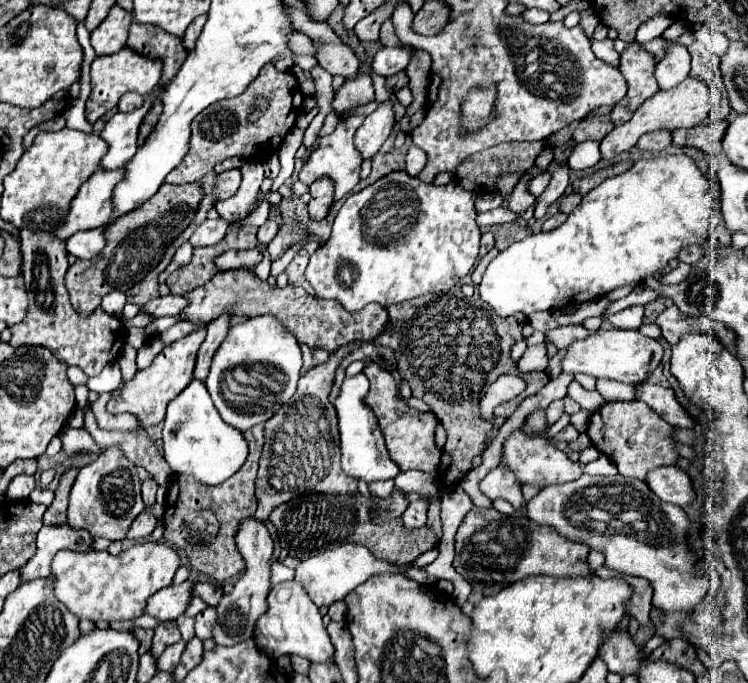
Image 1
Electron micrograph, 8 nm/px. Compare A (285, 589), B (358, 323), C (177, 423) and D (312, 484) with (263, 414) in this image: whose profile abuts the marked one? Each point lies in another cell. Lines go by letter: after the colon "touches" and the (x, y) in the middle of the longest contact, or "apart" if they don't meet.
A: apart
B: touches (280, 323)
C: touches (218, 410)
D: touches (286, 402)

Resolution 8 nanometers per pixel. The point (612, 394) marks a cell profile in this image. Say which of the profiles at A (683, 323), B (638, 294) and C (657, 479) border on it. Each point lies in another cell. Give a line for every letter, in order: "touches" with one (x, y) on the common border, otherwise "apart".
A: apart
B: apart
C: apart

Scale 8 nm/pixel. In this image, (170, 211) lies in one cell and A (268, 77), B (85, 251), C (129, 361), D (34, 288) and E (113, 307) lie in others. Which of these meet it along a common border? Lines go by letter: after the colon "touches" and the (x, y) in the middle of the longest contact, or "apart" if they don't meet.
A: touches (181, 184)
B: touches (100, 252)
C: apart
D: touches (70, 300)
E: touches (110, 292)

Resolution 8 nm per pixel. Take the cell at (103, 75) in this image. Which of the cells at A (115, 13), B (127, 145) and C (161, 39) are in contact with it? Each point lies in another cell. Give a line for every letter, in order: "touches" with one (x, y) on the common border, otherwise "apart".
A: touches (112, 52)
B: touches (153, 89)
C: touches (150, 57)

